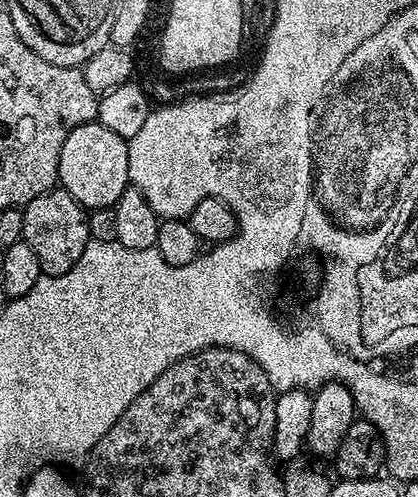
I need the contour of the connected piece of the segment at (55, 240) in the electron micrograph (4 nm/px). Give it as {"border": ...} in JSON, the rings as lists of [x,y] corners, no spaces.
{"border":[[[57,187],[30,199],[30,203],[23,206],[23,210],[22,240],[34,247],[41,274],[46,277],[60,277],[66,271],[70,271],[70,267],[74,267],[74,263],[82,259],[82,251],[90,247],[88,213],[84,206],[78,204],[64,188]]]}

